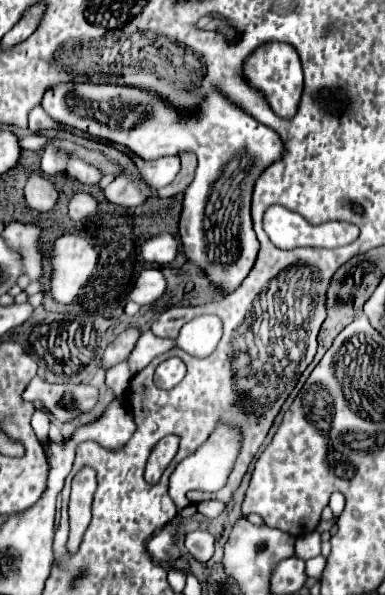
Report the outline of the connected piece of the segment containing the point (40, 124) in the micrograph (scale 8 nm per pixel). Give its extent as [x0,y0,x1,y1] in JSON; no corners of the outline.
[30,106,62,132]

